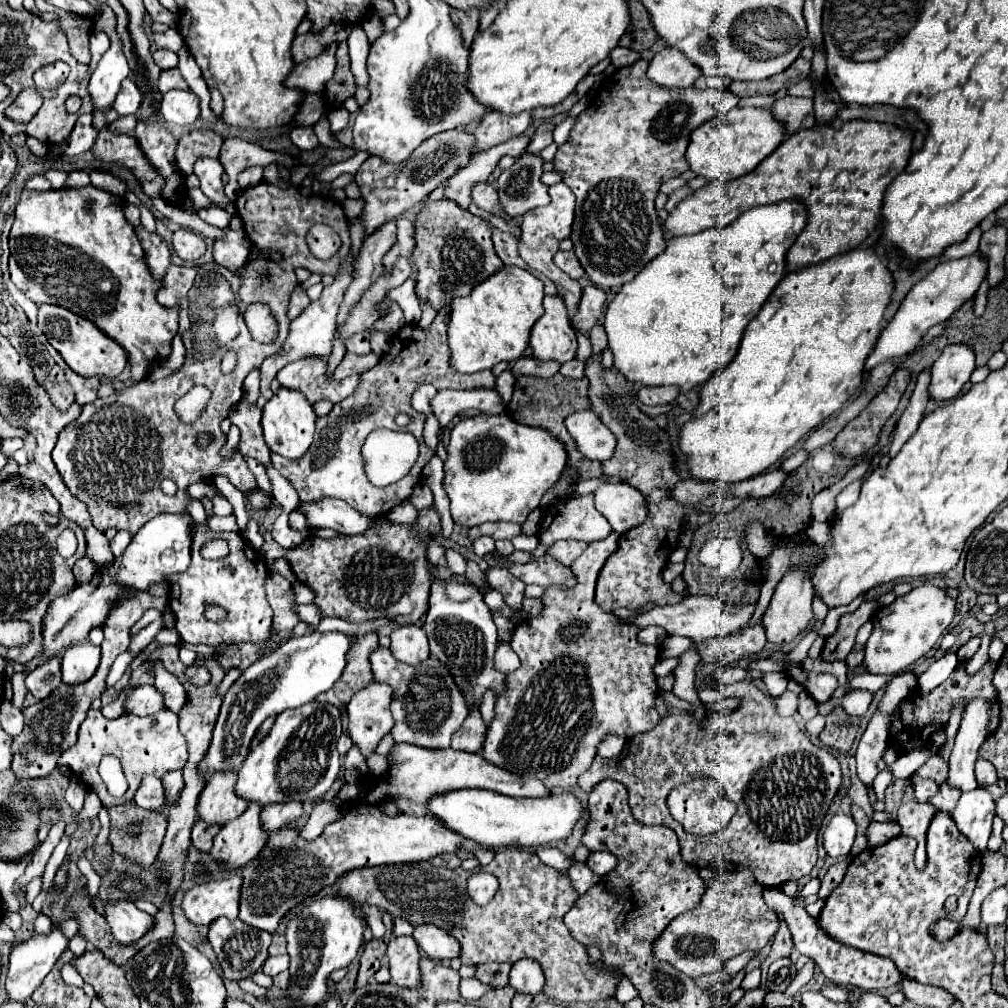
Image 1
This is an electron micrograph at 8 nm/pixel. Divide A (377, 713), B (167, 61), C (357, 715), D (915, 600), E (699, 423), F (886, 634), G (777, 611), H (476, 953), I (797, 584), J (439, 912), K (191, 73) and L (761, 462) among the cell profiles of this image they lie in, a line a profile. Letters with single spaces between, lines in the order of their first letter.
A C
B
D F
E L
G I
H J
K

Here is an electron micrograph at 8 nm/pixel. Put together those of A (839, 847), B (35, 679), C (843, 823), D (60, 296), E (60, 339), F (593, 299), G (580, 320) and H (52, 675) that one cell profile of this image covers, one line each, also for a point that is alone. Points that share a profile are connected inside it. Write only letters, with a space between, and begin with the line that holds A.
A C
B H
D
E
F G

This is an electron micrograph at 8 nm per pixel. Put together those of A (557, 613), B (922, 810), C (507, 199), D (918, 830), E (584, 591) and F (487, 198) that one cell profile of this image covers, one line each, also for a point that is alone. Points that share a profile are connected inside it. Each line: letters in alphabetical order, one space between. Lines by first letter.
A E
B D
C
F

